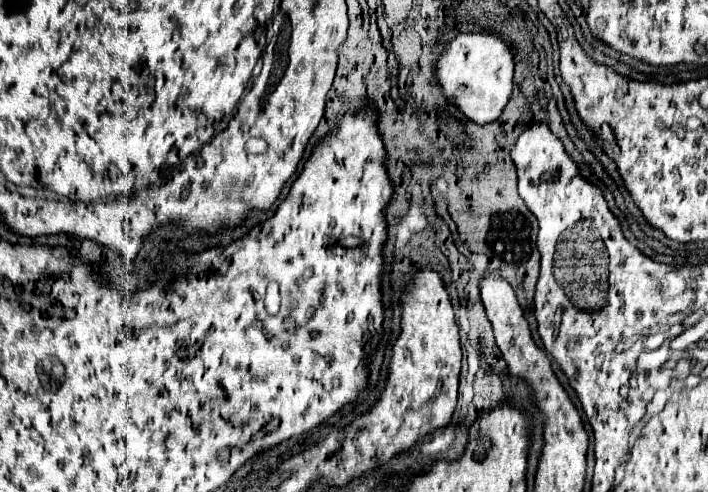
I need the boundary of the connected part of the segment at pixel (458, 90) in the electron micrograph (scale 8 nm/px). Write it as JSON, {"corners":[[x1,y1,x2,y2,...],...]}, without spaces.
{"corners":[[459,33,435,61,433,79,443,95,473,123,485,125,503,113,513,83,513,55,493,33]]}

